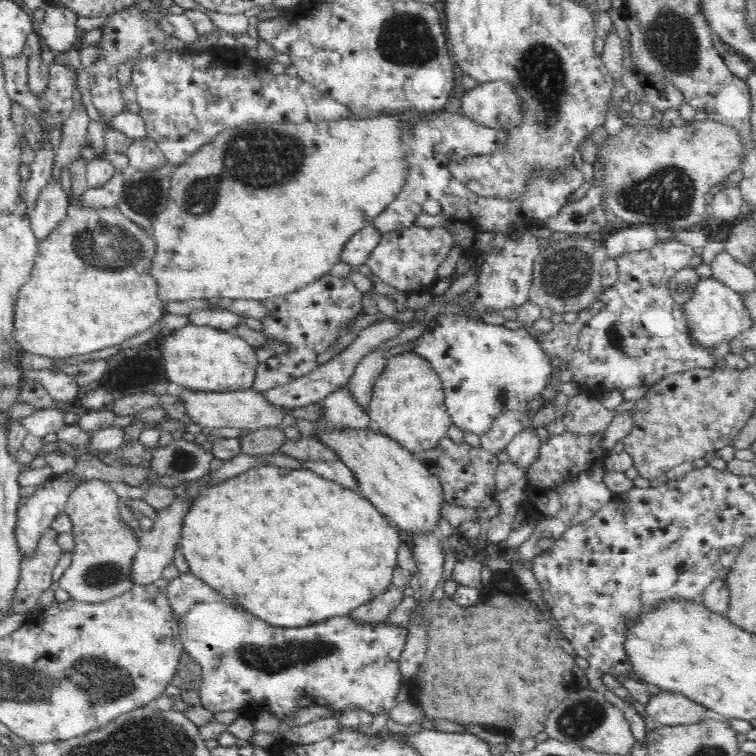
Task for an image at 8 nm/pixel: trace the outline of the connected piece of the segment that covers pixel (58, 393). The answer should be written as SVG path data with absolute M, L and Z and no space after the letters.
M19 368L19 372L22 378L31 378L40 382L52 399L65 406L76 405L83 393L76 379L60 370Z

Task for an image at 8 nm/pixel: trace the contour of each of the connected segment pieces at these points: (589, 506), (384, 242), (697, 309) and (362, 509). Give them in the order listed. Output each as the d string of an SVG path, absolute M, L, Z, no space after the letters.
M606 429L594 434L564 431L562 434L549 433L541 442L536 460L525 470L526 497L521 502L522 511L534 520L530 538L516 551L522 562L531 562L536 556L550 552L556 540L573 526L578 526L592 518L615 494L604 484L606 458L611 452L602 447Z
M416 225L384 234L368 257L367 266L374 276L398 292L421 294L428 292L438 281L437 269L448 258L453 248L454 237L444 226L424 228Z
M714 278L696 282L690 298L683 304L684 321L694 347L714 350L722 342L732 341L752 326L749 314L742 304L741 294Z
M258 465L250 468L247 472L199 491L184 515L178 544L181 545L182 553L189 564L189 571L202 579L208 586L216 588L224 596L234 596L246 610L254 612L254 615L266 620L271 625L294 628L312 626L329 618L346 617L355 608L365 605L379 594L384 594L386 588L393 584L394 568L399 566L398 550L401 549L403 542L400 540L398 531L399 529L390 522L390 519L367 498L360 495L357 490L345 488L337 482L318 476L311 470Z

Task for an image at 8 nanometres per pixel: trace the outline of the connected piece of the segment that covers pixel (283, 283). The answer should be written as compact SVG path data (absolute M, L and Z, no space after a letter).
M349 113L347 118L334 122L304 122L304 124L259 125L250 124L246 128L227 129L218 134L210 143L206 143L190 158L186 159L171 178L171 187L168 193L166 207L153 222L155 240L155 255L151 265L152 277L167 301L182 302L189 299L215 299L218 297L266 299L288 294L290 291L300 290L303 286L318 281L323 275L329 274L333 267L340 263L341 252L346 242L365 228L371 225L374 218L386 210L386 206L394 202L405 178L405 161L401 148L402 119L399 115L378 116L359 120Z

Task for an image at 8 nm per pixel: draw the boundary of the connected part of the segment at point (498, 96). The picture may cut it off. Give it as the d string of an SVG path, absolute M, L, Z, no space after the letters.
M506 82L479 84L461 99L462 114L478 124L508 130L519 123L519 102Z

